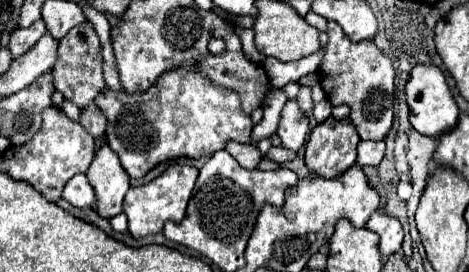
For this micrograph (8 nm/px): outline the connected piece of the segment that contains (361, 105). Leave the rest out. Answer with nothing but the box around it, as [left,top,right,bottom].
[320,22,394,140]

